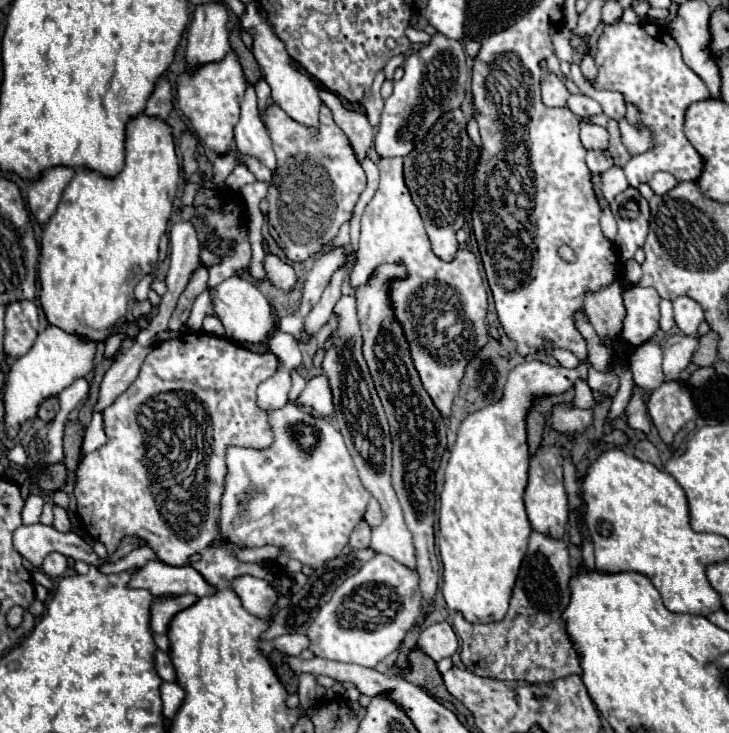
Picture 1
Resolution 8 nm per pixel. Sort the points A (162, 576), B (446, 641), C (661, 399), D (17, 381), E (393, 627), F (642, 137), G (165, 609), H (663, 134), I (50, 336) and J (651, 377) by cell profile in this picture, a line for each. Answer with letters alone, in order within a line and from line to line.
A
B
C
D I
E
F
G
H
J

